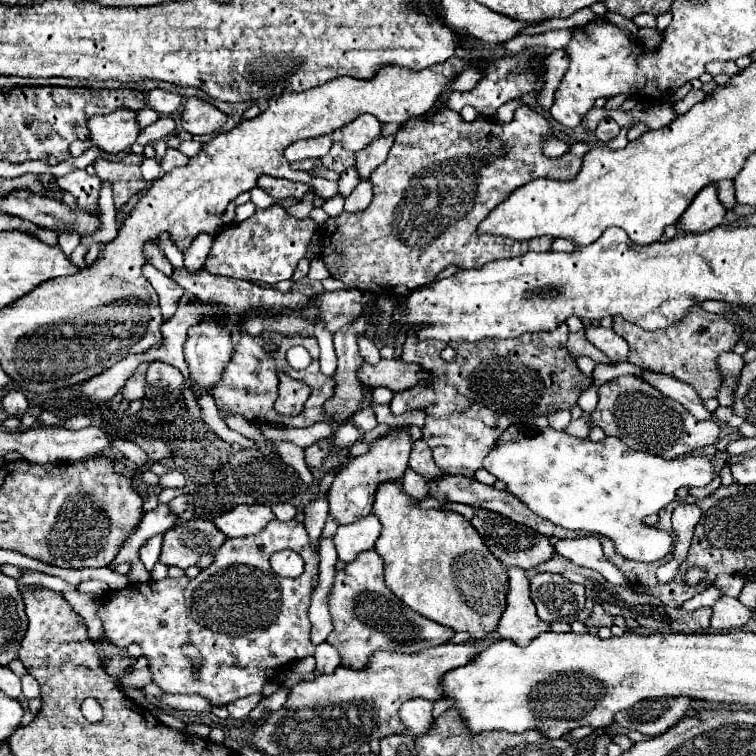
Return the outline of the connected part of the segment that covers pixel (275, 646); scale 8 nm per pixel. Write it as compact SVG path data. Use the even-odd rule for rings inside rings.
M272 520L258 536L228 538L222 544L222 548L216 552L214 564L188 582L184 600L180 600L180 578L166 578L160 582L148 580L142 584L128 584L126 588L108 594L110 600L100 606L98 616L104 624L106 638L112 640L114 644L118 646L128 646L132 642L142 644L144 656L150 660L152 682L156 682L162 690L172 694L200 694L208 698L212 704L230 704L242 696L260 692L264 684L274 678L276 668L314 654L314 644L310 642L312 626L308 620L308 606L312 592L310 582L316 570L318 570L318 554L310 548L304 524L296 520L290 522ZM284 548L302 552L304 558L302 576L282 578L272 572L268 560L274 552ZM186 642L196 644L204 658L198 682L192 682L192 664L180 650L180 646Z

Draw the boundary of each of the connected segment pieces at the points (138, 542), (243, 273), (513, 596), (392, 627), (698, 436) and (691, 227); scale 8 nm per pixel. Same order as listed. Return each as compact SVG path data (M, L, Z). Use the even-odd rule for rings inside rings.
M158 504L156 510L152 512L144 512L140 518L140 524L136 526L136 530L128 536L128 540L124 542L124 546L120 548L118 564L120 562L132 562L138 564L138 550L142 548L142 544L156 534L164 534L168 528L172 528L176 522L176 516L170 514L166 504Z
M274 204L266 210L256 210L248 220L228 224L214 236L214 244L208 252L204 268L216 276L228 276L246 282L266 282L274 286L292 278L296 264L306 256L316 228L318 226L312 218L298 220L280 204Z
M510 568L508 576L508 606L498 624L498 634L520 648L526 648L538 634L550 632L550 624L540 620L536 614L534 602L530 600L530 582L526 580L524 570Z
M374 550L360 552L356 560L336 570L328 600L334 630L326 642L340 652L342 664L348 668L364 668L376 650L414 654L446 644L454 636L454 630L416 614L386 588L382 558Z
M620 376L600 386L600 400L596 410L592 412L590 422L592 426L600 426L606 436L620 438L628 448L654 452L656 456L662 456L666 460L680 458L684 454L690 454L696 448L714 444L720 434L720 428L716 422L696 420L680 404L662 396L656 388L652 388L642 378L636 378L636 376Z
M708 184L696 194L678 224L688 232L706 232L720 226L724 222L724 216L726 208L718 200L718 188L716 184Z

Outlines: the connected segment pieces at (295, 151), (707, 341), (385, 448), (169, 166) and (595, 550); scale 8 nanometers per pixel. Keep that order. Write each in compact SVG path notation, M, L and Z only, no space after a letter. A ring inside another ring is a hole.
M320 136L320 138L308 138L308 140L296 140L292 142L286 150L284 156L288 162L296 160L306 160L306 158L322 158L330 146L332 146L332 136Z
M692 306L686 320L670 324L670 328L660 328L648 332L634 322L624 320L622 316L614 316L614 332L622 336L630 346L628 362L648 368L658 374L674 376L686 384L690 384L700 398L714 398L720 386L720 374L716 370L718 354L732 350L734 344L740 340L740 328L730 324L718 314L704 312L700 306Z
M396 426L392 432L376 438L370 444L370 450L362 456L350 458L340 472L336 474L330 492L328 492L328 504L330 504L330 514L338 524L348 524L358 516L366 516L372 512L374 496L376 490L382 482L388 480L400 480L408 468L408 456L412 448L412 440L408 434L410 426Z
M168 148L168 150L166 150L166 156L160 160L160 166L162 166L164 172L170 172L170 170L174 170L174 168L178 168L178 166L186 166L188 160L190 160L190 158L184 156L180 150Z
M580 536L580 538L564 538L558 540L556 552L564 558L572 560L578 566L598 570L612 584L626 584L626 576L604 556L602 546L596 536Z

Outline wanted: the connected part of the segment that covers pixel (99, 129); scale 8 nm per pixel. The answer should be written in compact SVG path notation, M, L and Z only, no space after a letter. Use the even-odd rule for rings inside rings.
M120 108L106 116L92 116L88 128L94 146L112 154L128 150L142 132L136 112L128 108Z

